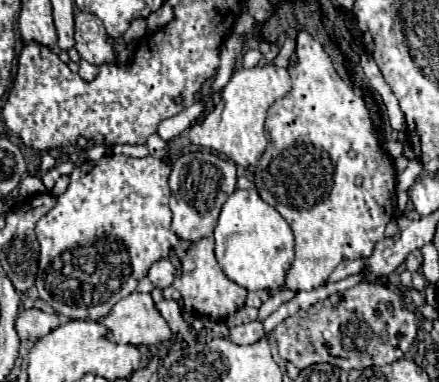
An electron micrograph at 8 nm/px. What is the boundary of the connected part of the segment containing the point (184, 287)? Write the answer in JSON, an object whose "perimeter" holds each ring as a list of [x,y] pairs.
{"perimeter":[[[204,238],[188,248],[186,256],[182,258],[182,274],[172,282],[172,286],[164,288],[164,298],[174,298],[176,302],[180,302],[180,306],[192,308],[196,314],[226,320],[230,314],[244,306],[246,288],[238,286],[222,272],[220,264],[214,258],[214,242]]]}

